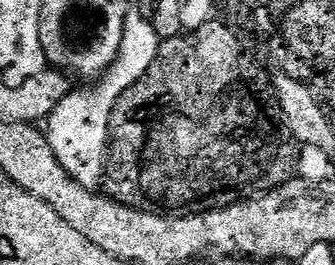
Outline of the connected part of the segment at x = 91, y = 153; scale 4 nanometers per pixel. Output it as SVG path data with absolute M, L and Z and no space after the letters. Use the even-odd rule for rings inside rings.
M126 32L123 36L121 53L116 62L106 70L99 83L93 88L72 89L63 100L57 102L57 106L50 114L46 126L45 135L51 144L52 151L68 172L80 186L97 188L102 185L107 173L109 154L109 126L111 112L115 104L121 99L127 88L135 85L140 78L151 68L154 58L158 57L159 39L152 32L145 34L133 34Z

